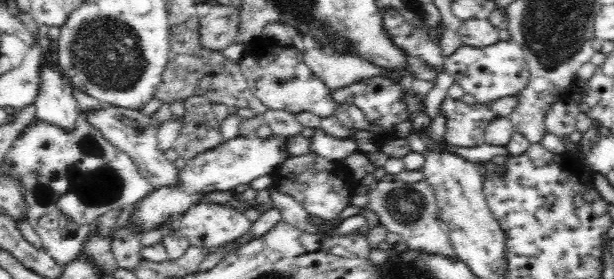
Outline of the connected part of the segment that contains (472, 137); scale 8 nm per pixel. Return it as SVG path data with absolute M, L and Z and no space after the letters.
M451 97L442 100L440 113L447 118L444 143L463 148L484 144L484 129L498 117L485 103L469 105Z

